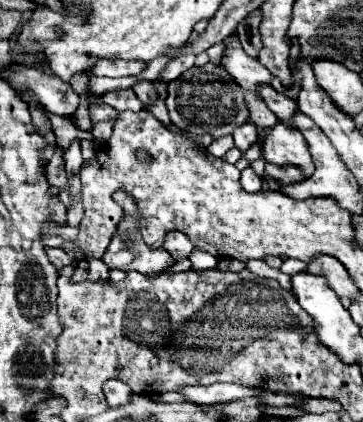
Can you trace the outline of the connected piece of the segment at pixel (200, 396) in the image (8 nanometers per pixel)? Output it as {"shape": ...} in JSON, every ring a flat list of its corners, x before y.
{"shape":[[213,384,213,386,187,386,183,390,177,390,179,394,183,394,189,402,195,402,195,404,227,404,227,402,235,402,239,398,245,398,245,396,259,396,261,390,259,388,249,388,249,386,243,386,243,384]]}

